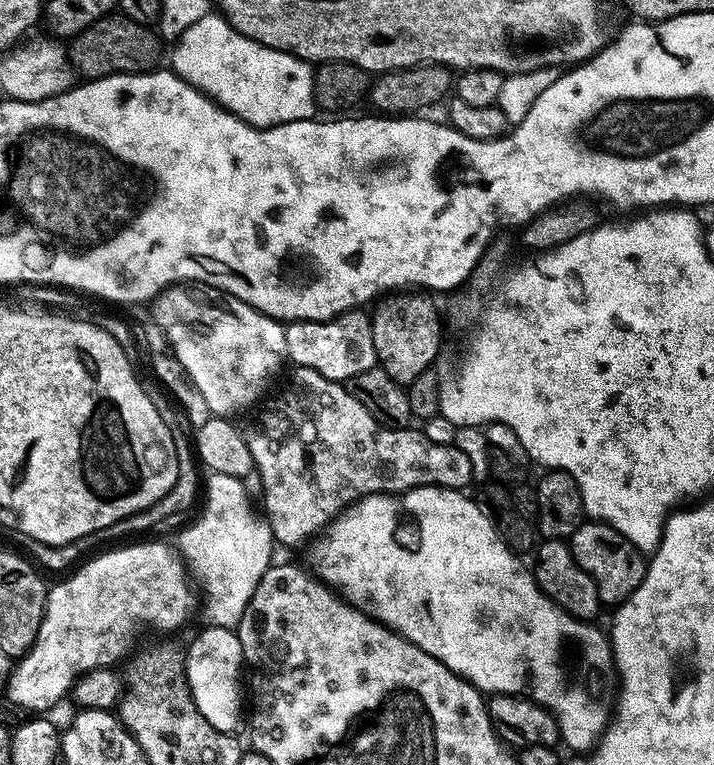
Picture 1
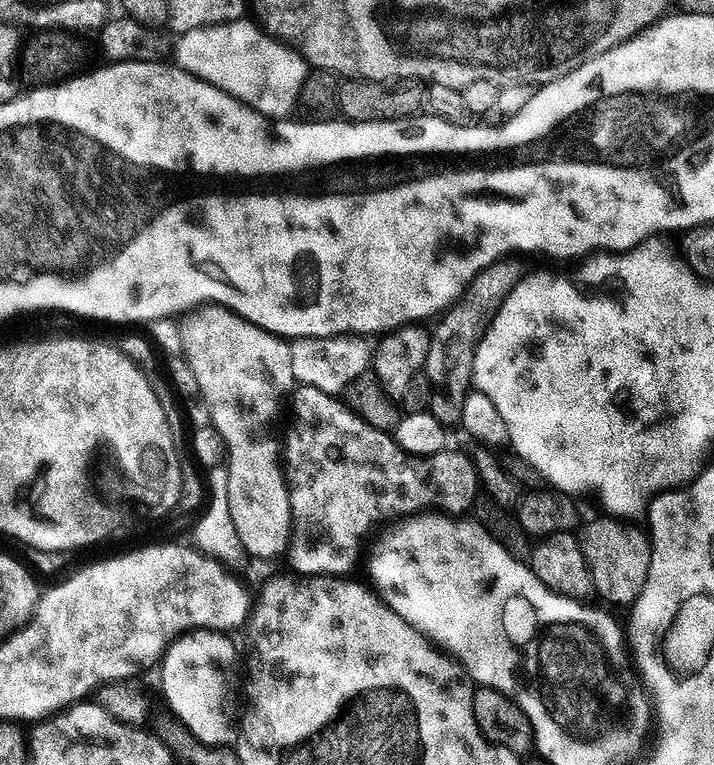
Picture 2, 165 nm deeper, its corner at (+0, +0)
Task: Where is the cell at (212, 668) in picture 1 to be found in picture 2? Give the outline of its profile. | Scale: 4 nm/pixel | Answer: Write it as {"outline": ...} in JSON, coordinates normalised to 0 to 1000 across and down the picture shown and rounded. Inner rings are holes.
{"outline":[[[293,821],[269,822],[241,839],[237,846],[241,858],[230,854],[227,859],[235,868],[224,868],[228,916],[241,915],[234,927],[241,933],[252,931],[245,940],[258,936],[252,945],[263,941],[258,950],[275,967],[286,962],[280,970],[284,974],[290,967],[308,967],[317,975],[328,965],[325,878],[331,868],[331,847],[321,834],[318,827]]]}

